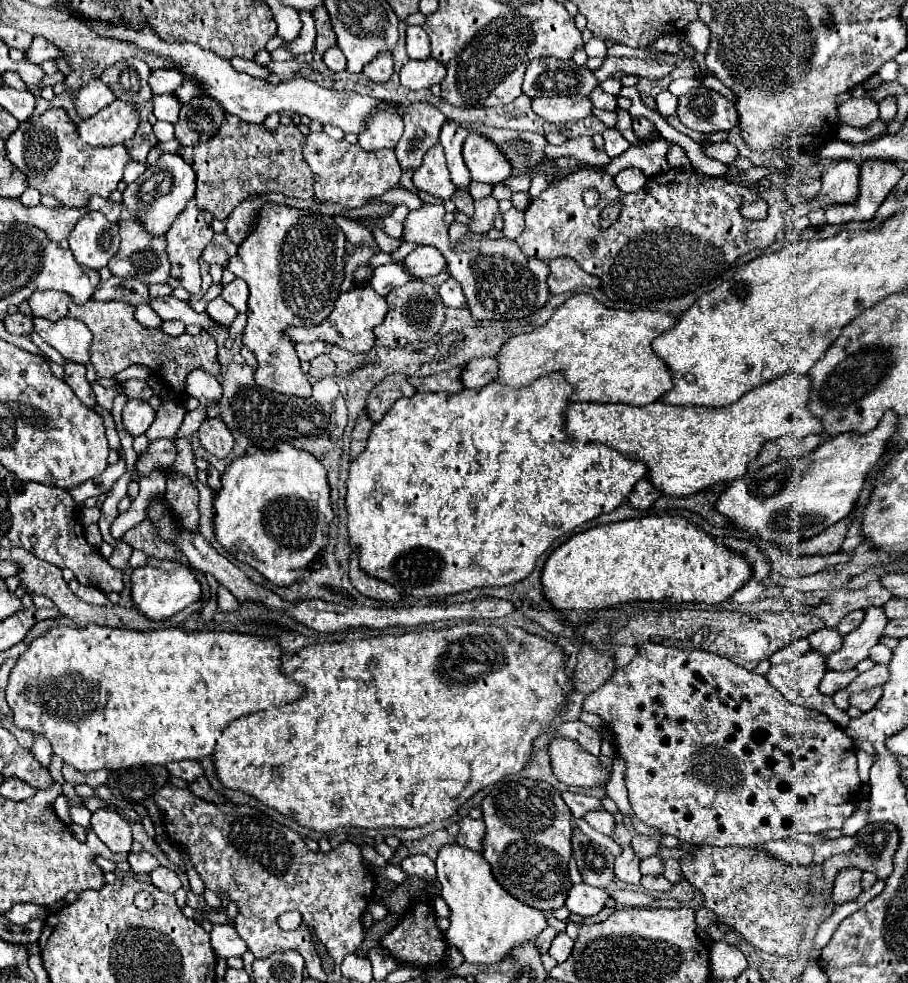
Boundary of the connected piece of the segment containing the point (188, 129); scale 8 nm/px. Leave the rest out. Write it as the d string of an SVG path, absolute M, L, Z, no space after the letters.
M193 97L181 105L179 121L175 123L175 139L181 145L199 145L209 141L225 121L225 109L211 97Z

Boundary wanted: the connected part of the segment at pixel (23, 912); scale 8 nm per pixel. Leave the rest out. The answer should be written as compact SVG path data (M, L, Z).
M15 903L7 913L5 917L11 921L11 923L17 923L17 925L25 925L29 923L31 919L45 919L47 917L47 911L43 905L35 905L35 903Z

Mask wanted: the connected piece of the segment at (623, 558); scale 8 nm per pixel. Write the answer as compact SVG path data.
M647 515L619 523L599 525L573 535L551 553L543 569L543 591L553 607L565 613L569 623L579 625L591 619L591 611L627 601L669 601L669 603L721 603L753 577L753 565L737 551L719 545L701 527L671 515Z

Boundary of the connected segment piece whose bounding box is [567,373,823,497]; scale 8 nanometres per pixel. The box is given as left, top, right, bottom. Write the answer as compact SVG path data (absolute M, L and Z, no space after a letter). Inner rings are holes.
M785 373L743 395L729 407L699 407L671 405L655 401L651 405L633 407L623 403L571 403L567 411L567 433L579 441L599 441L613 447L631 459L639 459L649 467L649 479L667 495L693 495L719 481L735 481L747 473L747 463L755 459L767 441L783 435L803 439L807 435L823 435L823 423L809 411L807 399L811 393L811 377Z

